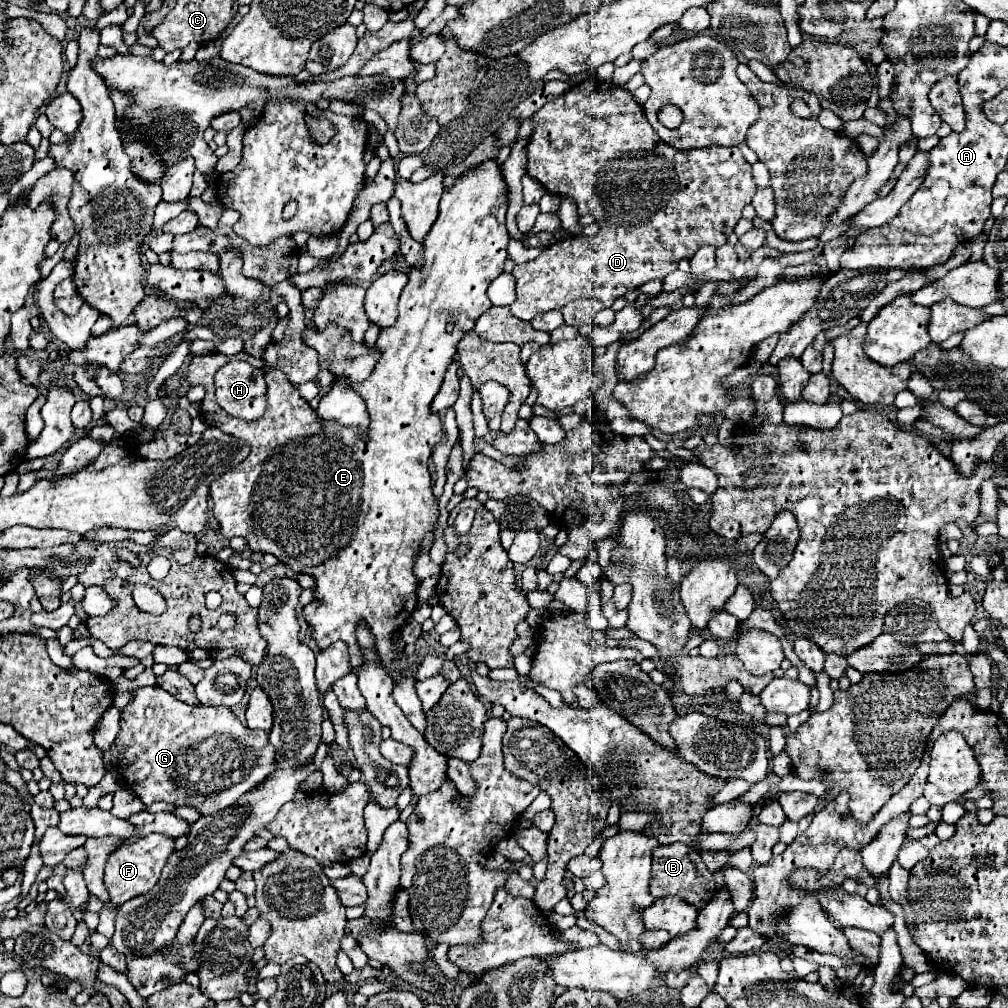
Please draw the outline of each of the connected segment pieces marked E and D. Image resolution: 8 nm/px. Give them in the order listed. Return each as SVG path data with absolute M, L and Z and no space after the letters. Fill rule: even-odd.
M484 161L480 167L476 167L474 171L468 171L464 173L462 177L456 179L454 187L446 189L442 199L440 199L440 213L438 213L438 219L436 223L432 225L432 229L426 233L424 241L422 241L422 255L424 255L424 263L422 267L412 267L410 273L408 273L408 287L404 287L402 295L400 295L400 301L398 301L398 319L394 325L390 327L384 327L380 329L380 335L378 335L378 341L376 341L376 351L380 353L380 359L378 363L374 365L374 371L368 379L360 381L360 383L352 383L348 381L346 377L336 377L334 383L340 383L340 385L348 385L352 387L354 391L358 391L368 407L368 413L370 413L370 427L368 427L368 439L364 441L364 447L360 449L354 449L354 443L358 441L354 431L348 431L348 427L340 427L340 425L334 425L334 423L328 423L324 419L318 417L318 413L310 407L310 403L298 393L298 389L294 385L290 385L288 381L284 381L280 375L274 375L274 399L268 399L268 411L264 413L264 419L260 419L260 423L248 423L248 421L242 421L242 419L234 419L230 417L226 411L222 411L220 407L216 407L216 399L214 399L214 373L230 359L238 359L238 361L246 361L250 363L252 367L262 367L262 361L248 355L246 351L240 351L236 355L222 355L218 351L214 351L212 355L194 355L186 367L186 373L184 373L184 379L194 387L194 385L204 385L206 387L206 397L202 399L202 419L210 425L210 427L218 427L222 429L224 433L244 441L246 445L250 445L250 455L248 459L244 459L240 465L232 467L230 471L226 471L224 475L220 475L212 485L210 485L210 497L214 501L214 517L218 519L220 523L220 531L224 537L232 539L232 537L244 537L248 541L248 545L252 547L252 551L258 551L258 553L272 553L278 557L280 563L284 563L286 567L290 567L292 571L296 573L308 573L316 579L316 595L314 595L314 601L308 605L308 609L304 609L304 617L306 621L312 625L312 635L314 639L318 641L318 647L320 649L326 649L328 645L332 645L334 641L342 639L348 643L348 653L350 653L350 663L352 667L358 667L360 665L360 651L358 651L358 645L356 645L356 639L354 639L354 627L358 623L358 619L364 619L374 637L376 637L376 651L380 653L382 657L382 663L388 663L392 659L392 647L390 647L390 635L400 631L400 627L406 625L406 621L410 619L412 611L418 607L418 597L416 597L416 587L418 587L418 579L414 577L412 573L412 565L414 565L414 553L416 549L422 545L422 539L426 537L426 533L432 531L432 523L436 521L436 513L438 513L438 507L434 505L434 495L432 495L432 481L430 481L430 473L428 473L428 461L432 455L432 450L436 443L440 443L444 431L440 429L442 427L442 421L436 413L430 411L430 403L434 399L434 395L438 393L440 385L442 385L442 379L444 379L444 373L448 369L448 365L452 363L454 359L454 353L456 353L456 343L464 337L466 331L474 329L474 323L476 319L486 313L492 303L490 299L486 297L486 289L488 285L504 271L504 261L506 261L506 245L508 245L508 231L506 231L506 203L508 203L508 191L506 191L506 183L502 179L502 173L500 173L500 167L496 165L496 161ZM448 321L454 323L454 329L448 333Z
M588 77L586 81L574 85L572 89L568 89L564 95L556 97L554 101L548 101L544 107L540 107L540 111L536 111L532 115L532 121L534 121L534 131L532 131L532 135L528 139L528 145L526 145L528 175L538 179L550 193L572 197L576 201L576 205L578 205L578 215L592 213L596 223L600 225L600 231L588 241L582 239L582 237L568 237L568 239L562 239L558 243L552 243L534 261L528 261L528 263L522 263L522 265L514 267L512 275L516 279L518 297L516 297L516 301L512 303L510 309L512 309L512 315L522 319L522 321L530 321L532 317L536 317L536 315L540 315L544 311L550 311L550 309L562 309L566 303L576 301L576 299L600 299L604 303L604 307L610 307L612 301L616 297L626 295L626 291L638 289L638 287L642 287L644 283L648 283L652 279L660 279L662 281L672 271L672 267L676 267L676 263L681 259L691 259L702 245L714 245L714 247L724 245L728 235L734 231L734 225L742 217L742 209L748 203L752 203L752 195L756 193L756 185L752 181L750 163L742 157L738 147L706 147L706 149L688 149L688 151L684 151L684 149L670 147L668 143L660 143L660 137L650 127L648 119L644 119L644 111L636 103L636 99L628 91L624 91L622 87L612 85L612 83L596 81L594 77Z

